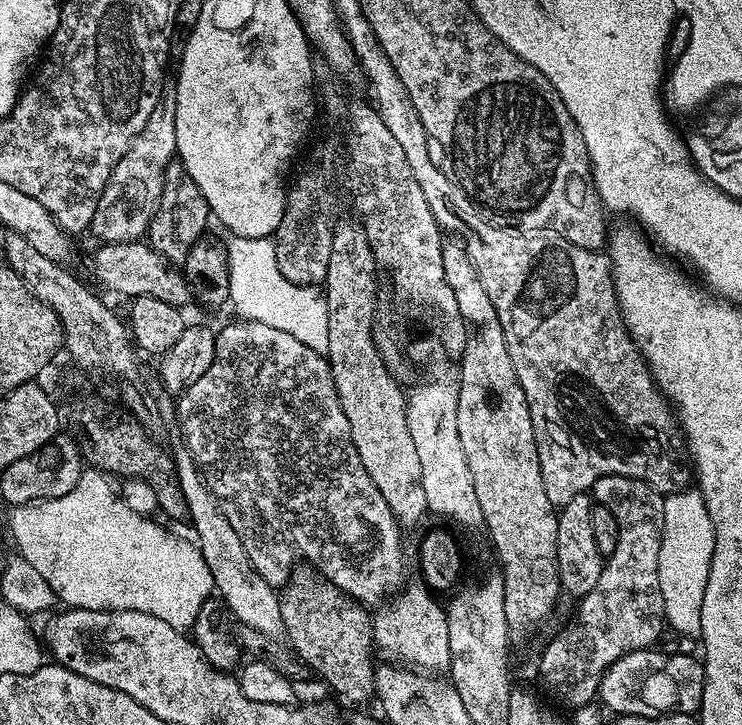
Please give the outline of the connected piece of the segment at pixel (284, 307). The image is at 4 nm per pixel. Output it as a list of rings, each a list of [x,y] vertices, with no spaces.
[[[232,236],[227,241],[229,268],[229,296],[231,306],[237,308],[245,320],[274,326],[294,334],[298,342],[317,345],[318,336],[328,333],[328,301],[319,287],[290,282],[278,270],[276,246],[269,238],[242,238]]]

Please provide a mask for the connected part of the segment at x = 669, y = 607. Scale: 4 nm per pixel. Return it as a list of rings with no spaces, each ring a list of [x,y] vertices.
[[[692,486],[684,489],[683,492],[669,492],[664,496],[664,525],[662,526],[662,546],[658,550],[658,586],[662,586],[662,598],[664,599],[664,619],[667,627],[684,636],[699,637],[702,630],[702,597],[706,594],[706,578],[710,578],[710,562],[714,558],[714,522],[710,522],[710,510],[706,510],[706,502],[702,494]]]

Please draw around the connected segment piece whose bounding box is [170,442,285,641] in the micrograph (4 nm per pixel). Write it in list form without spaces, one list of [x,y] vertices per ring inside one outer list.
[[[176,442],[176,445],[170,448],[170,455],[174,465],[174,475],[179,480],[180,489],[186,498],[188,520],[196,531],[195,539],[210,570],[219,599],[226,605],[227,611],[237,621],[240,619],[246,626],[244,628],[251,630],[257,637],[265,636],[268,640],[283,641],[285,639],[284,623],[277,589],[268,584],[266,578],[262,578],[262,574],[254,570],[250,558],[246,558],[242,540],[238,538],[238,534],[234,534],[234,528],[230,526],[226,514],[222,514],[219,500],[206,486],[187,446],[182,442]]]

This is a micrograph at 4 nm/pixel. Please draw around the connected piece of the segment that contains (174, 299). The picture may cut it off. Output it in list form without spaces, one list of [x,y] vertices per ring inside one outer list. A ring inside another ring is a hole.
[[[146,242],[130,244],[101,243],[100,249],[92,256],[92,272],[104,288],[113,288],[120,296],[135,298],[149,296],[162,302],[170,302],[175,308],[183,309],[184,303],[190,300],[188,283],[183,271],[170,263],[162,254],[158,254]]]

